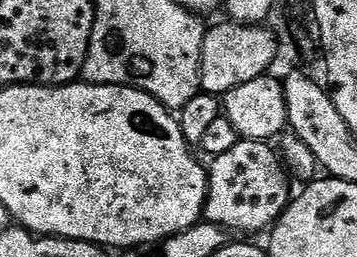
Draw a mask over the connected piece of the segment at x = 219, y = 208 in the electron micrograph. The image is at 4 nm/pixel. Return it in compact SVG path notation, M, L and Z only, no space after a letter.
M239 141L230 151L222 151L222 155L211 158L208 169L208 199L204 204L203 220L209 225L217 225L219 229L232 233L260 233L271 230L278 218L288 208L294 196L294 189L288 186L290 176L285 169L281 154L266 141Z

